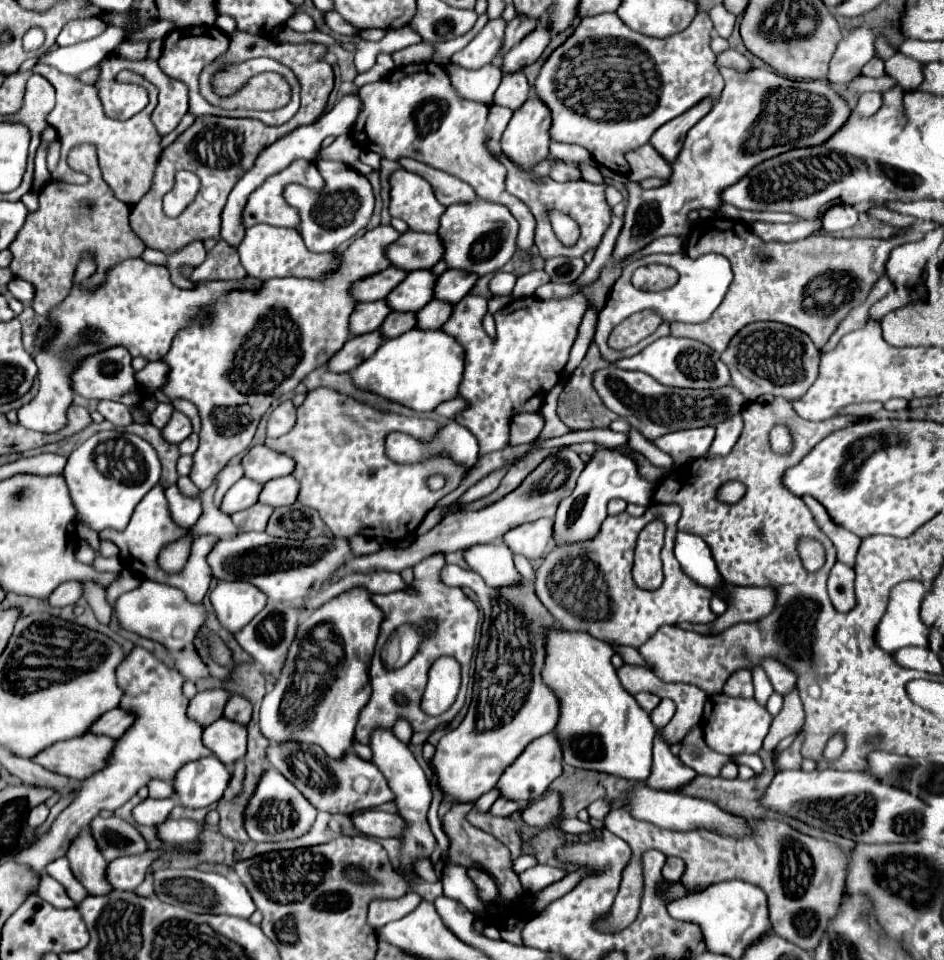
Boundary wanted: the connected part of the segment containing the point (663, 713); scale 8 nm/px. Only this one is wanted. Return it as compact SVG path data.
M662 700L656 708L654 708L654 712L650 714L650 718L652 718L652 724L654 724L654 728L656 730L662 730L668 722L670 722L670 718L674 716L674 702L672 700Z

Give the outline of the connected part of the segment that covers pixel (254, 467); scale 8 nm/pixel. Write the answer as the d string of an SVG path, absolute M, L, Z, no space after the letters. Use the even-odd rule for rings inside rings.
M254 446L242 458L242 468L246 478L258 480L260 484L264 484L266 480L288 476L294 470L294 460L266 446Z

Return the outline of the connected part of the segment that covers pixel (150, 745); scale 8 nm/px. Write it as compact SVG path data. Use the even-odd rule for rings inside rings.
M132 648L132 652L124 656L122 664L118 664L116 680L124 692L120 708L132 712L136 720L124 732L124 736L116 740L106 760L106 766L80 782L82 788L78 796L68 808L62 810L62 814L54 820L52 828L20 852L18 862L28 864L36 872L44 872L46 864L64 856L70 840L74 840L80 828L88 826L102 810L114 812L116 808L126 804L142 786L146 786L148 780L160 778L170 782L170 778L174 778L182 764L212 754L202 744L202 728L198 728L196 722L186 718L188 700L182 696L184 680L178 672L168 668L162 660L158 660L144 648Z

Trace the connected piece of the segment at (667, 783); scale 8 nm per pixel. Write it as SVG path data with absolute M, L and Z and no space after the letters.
M656 736L654 740L654 764L652 764L652 774L648 778L648 786L654 790L668 790L676 792L688 782L696 778L696 772L680 762L678 756L670 752L670 746Z

